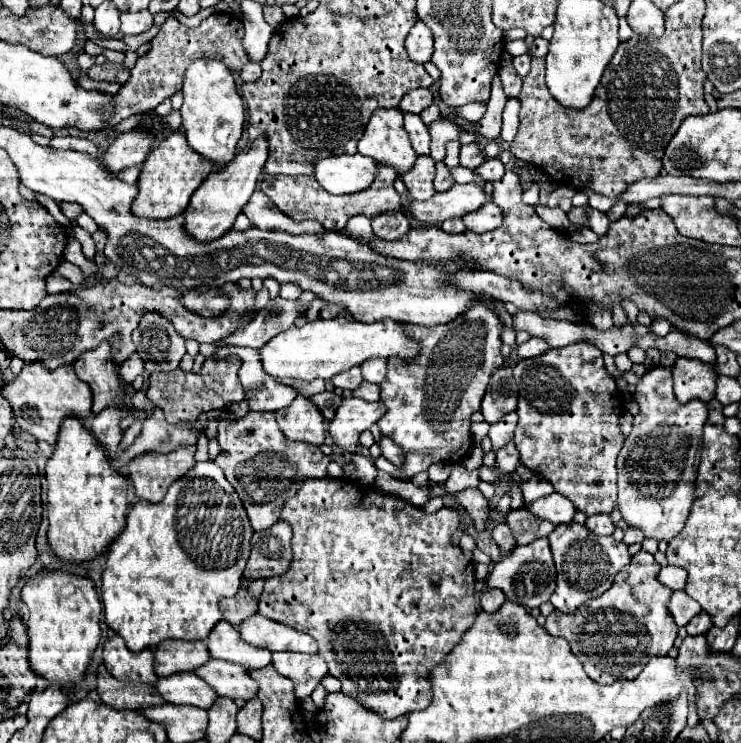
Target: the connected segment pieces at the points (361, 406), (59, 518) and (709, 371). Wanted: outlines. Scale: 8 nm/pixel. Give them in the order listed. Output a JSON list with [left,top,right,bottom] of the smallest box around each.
[[329,398,385,452],[45,416,129,562],[671,358,717,404]]

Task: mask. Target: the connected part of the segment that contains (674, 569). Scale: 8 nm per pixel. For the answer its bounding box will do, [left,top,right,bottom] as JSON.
[657,566,687,590]

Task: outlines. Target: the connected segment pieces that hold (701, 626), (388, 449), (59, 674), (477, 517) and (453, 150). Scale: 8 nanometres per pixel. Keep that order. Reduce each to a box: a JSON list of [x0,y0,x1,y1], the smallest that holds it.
[[687,612,713,636],[379,436,403,466],[21,570,101,682],[453,488,489,530],[445,142,459,170]]

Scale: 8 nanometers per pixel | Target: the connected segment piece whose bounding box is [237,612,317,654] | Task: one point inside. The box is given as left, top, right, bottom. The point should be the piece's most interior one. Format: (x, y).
(259, 631)

